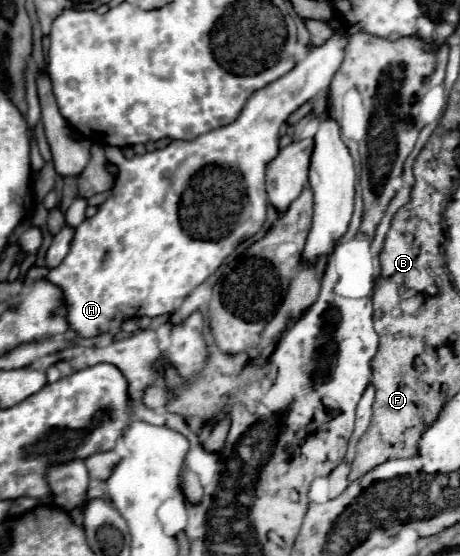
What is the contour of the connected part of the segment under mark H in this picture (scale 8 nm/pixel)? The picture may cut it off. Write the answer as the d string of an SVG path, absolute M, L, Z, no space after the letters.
M344 31L344 33L334 35L332 39L328 39L324 45L312 47L308 51L306 59L302 59L290 73L286 73L278 81L274 81L274 83L258 89L246 101L240 117L234 123L230 123L230 125L224 125L224 127L218 127L214 131L208 131L208 133L204 133L204 135L200 135L200 137L196 137L192 141L172 141L164 149L156 149L156 151L146 153L146 155L134 155L132 159L126 159L118 147L106 147L106 159L118 167L118 175L116 175L116 183L112 187L112 195L98 207L98 213L94 217L86 219L82 225L76 227L76 235L74 235L70 253L66 255L66 259L56 269L50 269L50 273L48 273L48 279L52 283L56 283L58 287L62 287L62 291L64 291L64 299L68 303L68 321L70 321L70 327L78 335L82 335L82 337L94 337L98 333L118 333L120 325L122 325L122 321L126 317L128 319L136 319L136 317L158 317L158 315L164 315L164 313L174 313L178 309L178 305L184 301L184 297L188 297L200 283L204 283L242 241L250 239L254 233L260 231L260 227L266 221L266 207L268 207L268 203L266 203L266 189L264 189L266 165L280 151L280 147L278 147L280 125L288 119L288 115L292 111L296 111L306 101L320 97L328 89L334 73L338 71L338 67L340 67L340 63L344 59L346 41L348 41L348 33Z

